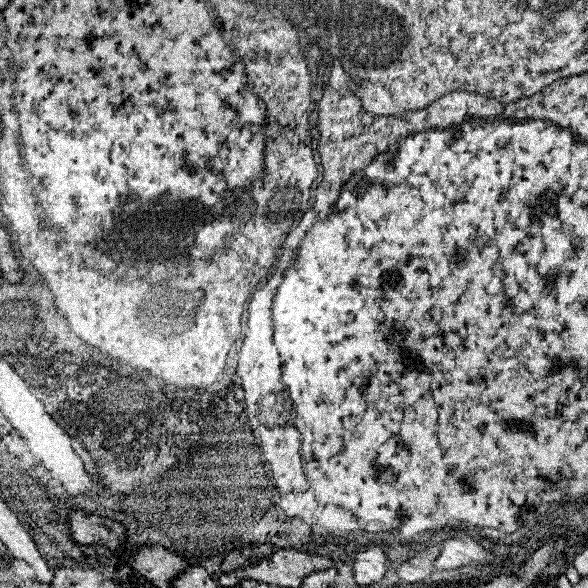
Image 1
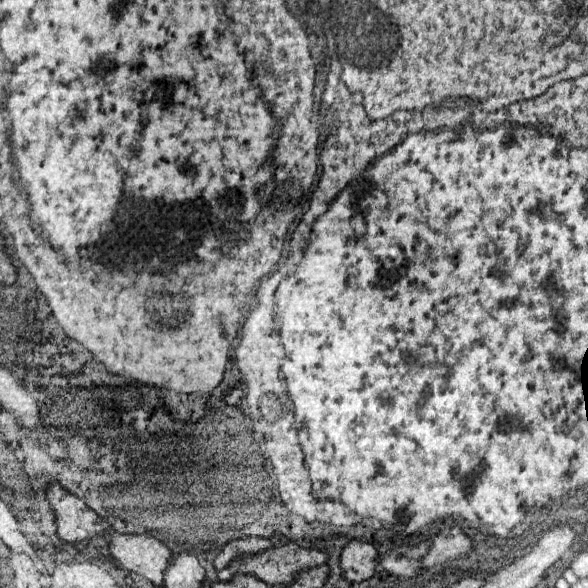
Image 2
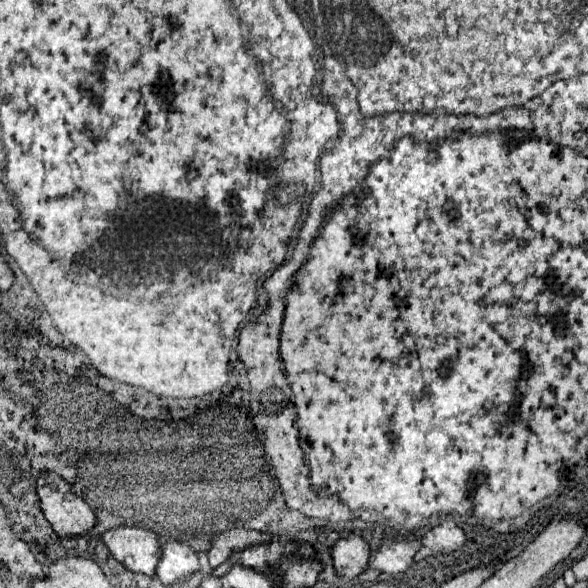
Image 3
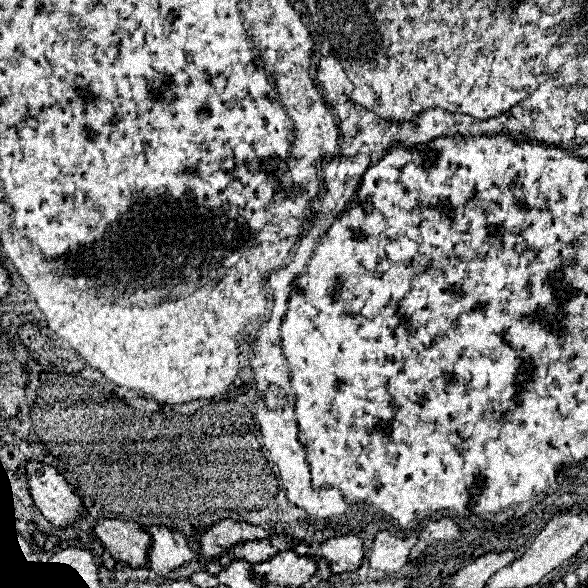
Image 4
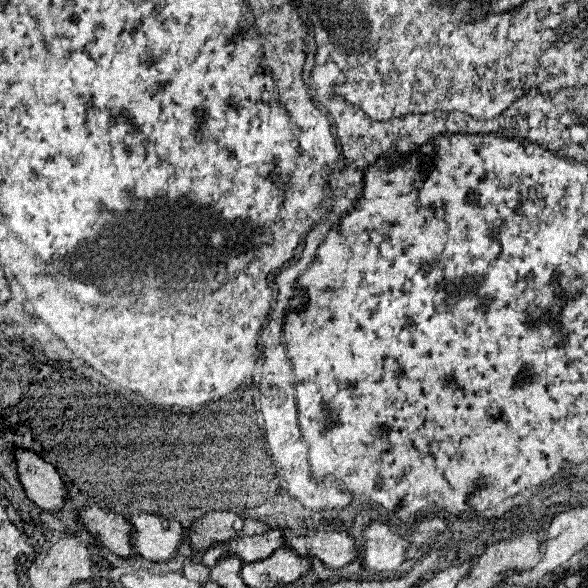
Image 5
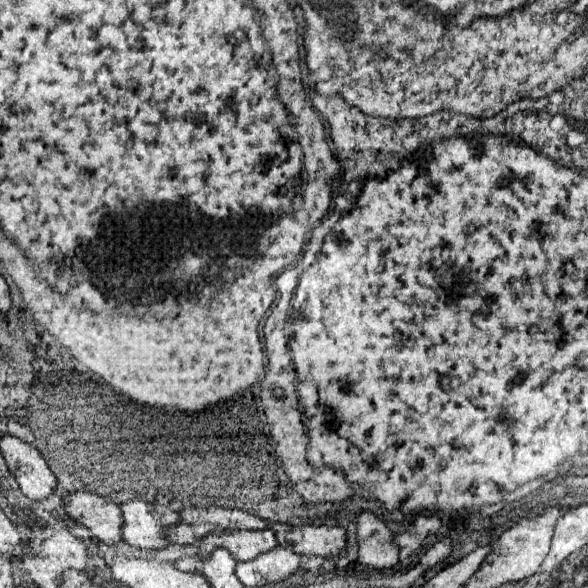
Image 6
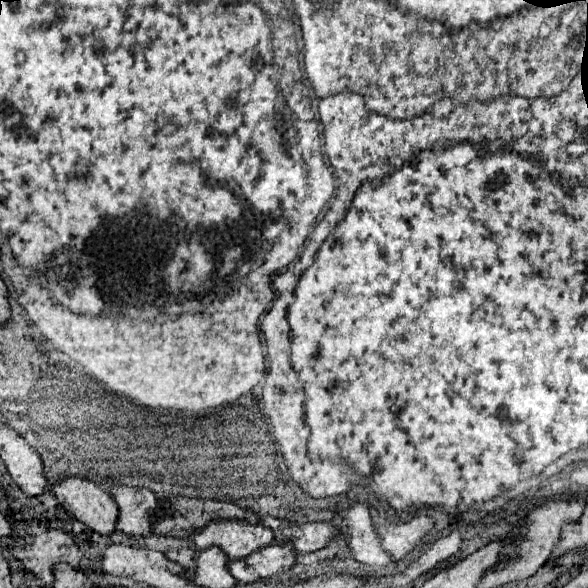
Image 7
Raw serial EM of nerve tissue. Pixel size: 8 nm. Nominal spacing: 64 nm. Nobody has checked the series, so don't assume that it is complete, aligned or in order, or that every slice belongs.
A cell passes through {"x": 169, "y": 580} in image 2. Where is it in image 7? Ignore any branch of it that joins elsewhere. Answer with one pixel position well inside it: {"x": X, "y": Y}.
{"x": 137, "y": 505}

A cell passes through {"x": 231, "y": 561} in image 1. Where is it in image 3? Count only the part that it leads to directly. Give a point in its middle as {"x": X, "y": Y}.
{"x": 225, "y": 544}

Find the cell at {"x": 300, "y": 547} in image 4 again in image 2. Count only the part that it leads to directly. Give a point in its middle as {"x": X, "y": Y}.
{"x": 358, "y": 562}

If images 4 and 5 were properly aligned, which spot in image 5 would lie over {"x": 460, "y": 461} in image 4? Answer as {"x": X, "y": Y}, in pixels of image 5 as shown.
{"x": 460, "y": 461}

